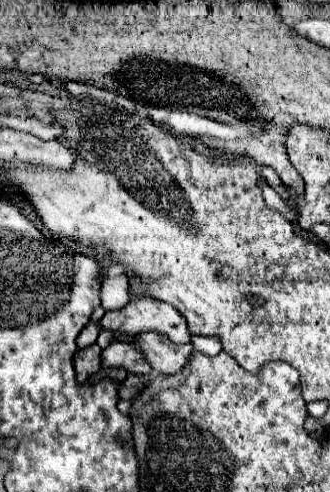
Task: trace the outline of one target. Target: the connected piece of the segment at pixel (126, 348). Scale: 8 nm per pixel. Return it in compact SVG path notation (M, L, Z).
M113 341L107 349L103 349L101 365L123 367L133 375L145 375L145 377L151 373L151 367L147 359L141 355L141 351L137 351L133 343L123 343L123 341Z

